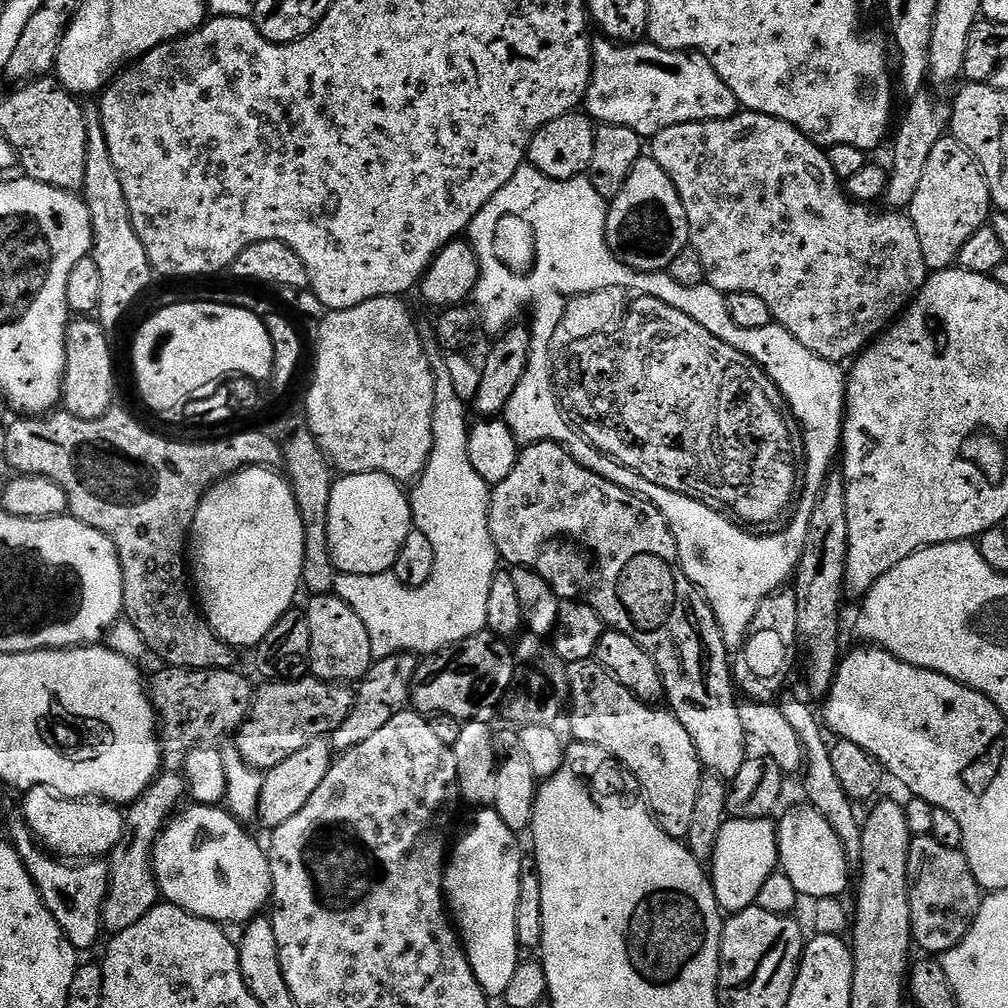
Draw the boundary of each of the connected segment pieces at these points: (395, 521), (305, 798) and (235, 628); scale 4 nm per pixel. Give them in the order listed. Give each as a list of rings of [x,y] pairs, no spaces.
[[[381,472],[344,474],[333,483],[330,494],[328,541],[337,573],[382,574],[395,569],[398,550],[402,550],[402,542],[406,542],[406,538],[414,531],[412,502],[409,493],[400,488],[403,488],[401,481]]]
[[[314,738],[314,742],[309,742],[303,750],[298,750],[290,754],[283,762],[278,762],[278,766],[268,769],[264,773],[262,784],[262,798],[258,798],[258,810],[256,820],[265,830],[271,830],[282,826],[282,822],[290,822],[306,802],[310,802],[314,790],[322,786],[326,774],[331,770],[334,763],[334,749],[331,739]]]
[[[241,468],[239,472],[233,472],[231,476],[225,476],[209,488],[208,493],[202,498],[198,506],[198,514],[194,514],[192,531],[190,533],[190,580],[194,585],[194,596],[198,601],[198,607],[204,613],[204,619],[214,630],[214,634],[225,644],[232,645],[233,649],[255,649],[257,644],[274,630],[274,626],[282,614],[289,611],[295,605],[296,594],[301,591],[303,580],[302,558],[305,556],[305,528],[302,526],[301,512],[298,510],[297,500],[293,496],[292,485],[275,469],[270,468]]]

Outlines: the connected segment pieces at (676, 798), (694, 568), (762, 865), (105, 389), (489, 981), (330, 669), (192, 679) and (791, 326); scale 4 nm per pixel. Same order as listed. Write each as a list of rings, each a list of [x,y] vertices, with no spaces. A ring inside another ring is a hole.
[[[595,659],[568,666],[568,696],[572,700],[572,737],[581,744],[602,746],[619,764],[630,770],[640,784],[648,807],[670,838],[687,841],[694,806],[706,769],[701,764],[686,726],[667,707],[640,700]]]
[[[609,456],[604,457],[602,462],[613,469],[610,478],[615,484],[643,496],[666,518],[674,534],[686,578],[690,578],[690,582],[708,599],[729,653],[739,653],[748,638],[748,627],[752,625],[760,603],[773,592],[781,591],[787,585],[784,583],[787,580],[789,583],[796,575],[800,555],[804,553],[813,501],[809,499],[804,504],[804,512],[796,516],[796,524],[792,524],[784,536],[776,536],[776,540],[752,540],[752,536],[743,536],[732,528],[732,524],[720,520],[720,515],[710,510],[710,506],[694,498],[686,498],[686,494],[666,490],[666,486],[654,486],[651,475],[638,472],[635,467]]]
[[[725,819],[722,834],[718,834],[718,846],[714,846],[710,861],[712,889],[716,892],[721,913],[731,914],[753,907],[758,890],[762,890],[766,878],[778,870],[779,862],[780,837],[777,825],[771,819]]]
[[[96,318],[73,319],[66,330],[66,366],[60,398],[63,411],[74,414],[74,418],[102,418],[114,407],[112,399],[116,396],[116,368],[112,365],[112,344],[108,336],[109,333]]]
[[[480,810],[476,817],[472,820],[472,825],[465,830],[460,836],[460,841],[455,841],[454,847],[451,849],[450,855],[446,861],[444,869],[444,899],[446,901],[447,911],[450,913],[451,919],[454,921],[455,927],[458,929],[458,935],[464,945],[464,953],[468,956],[470,966],[474,970],[474,978],[478,978],[478,986],[482,986],[484,993],[489,998],[503,997],[506,986],[510,986],[510,981],[514,979],[514,970],[518,970],[518,966],[522,962],[522,949],[518,942],[518,930],[514,926],[514,914],[518,910],[518,894],[520,893],[520,871],[526,863],[525,857],[520,857],[520,844],[517,833],[510,830],[510,826],[506,826],[506,822],[502,822],[502,818],[495,810]]]
[[[312,596],[306,605],[310,622],[310,658],[308,666],[317,680],[333,682],[359,682],[371,670],[374,657],[370,634],[362,626],[362,618],[340,596]],[[353,680],[353,681],[352,681]]]
[[[161,667],[161,672],[150,676],[147,685],[148,695],[152,701],[152,707],[156,709],[158,721],[158,735],[165,757],[179,761],[182,754],[189,749],[201,746],[219,745],[223,736],[231,737],[239,732],[244,721],[248,718],[248,712],[252,709],[254,684],[251,684],[242,673],[232,668],[170,668]]]
[[[740,110],[725,120],[699,120],[670,126],[651,137],[650,144],[652,159],[662,166],[662,170],[666,170],[670,182],[674,182],[678,190],[678,198],[682,198],[682,206],[688,219],[690,247],[698,254],[698,258],[702,258],[702,270],[707,284],[725,294],[758,294],[758,298],[762,298],[762,302],[770,306],[773,321],[794,334],[794,338],[798,338],[798,342],[802,342],[806,350],[818,354],[823,360],[845,362],[844,360],[851,361],[859,356],[907,309],[920,287],[928,281],[930,270],[926,266],[926,258],[922,258],[922,242],[918,242],[918,230],[914,230],[914,222],[908,215],[900,210],[879,212],[876,206],[852,199],[840,177],[834,174],[834,166],[830,166],[827,151],[806,134],[799,132],[790,122],[782,122],[761,112]]]

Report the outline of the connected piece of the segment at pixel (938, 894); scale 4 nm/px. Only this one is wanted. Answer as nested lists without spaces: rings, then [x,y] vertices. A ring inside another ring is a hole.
[[[913,836],[908,863],[908,901],[912,938],[924,954],[943,954],[958,946],[980,909],[982,889],[960,848],[942,846],[932,836]]]

